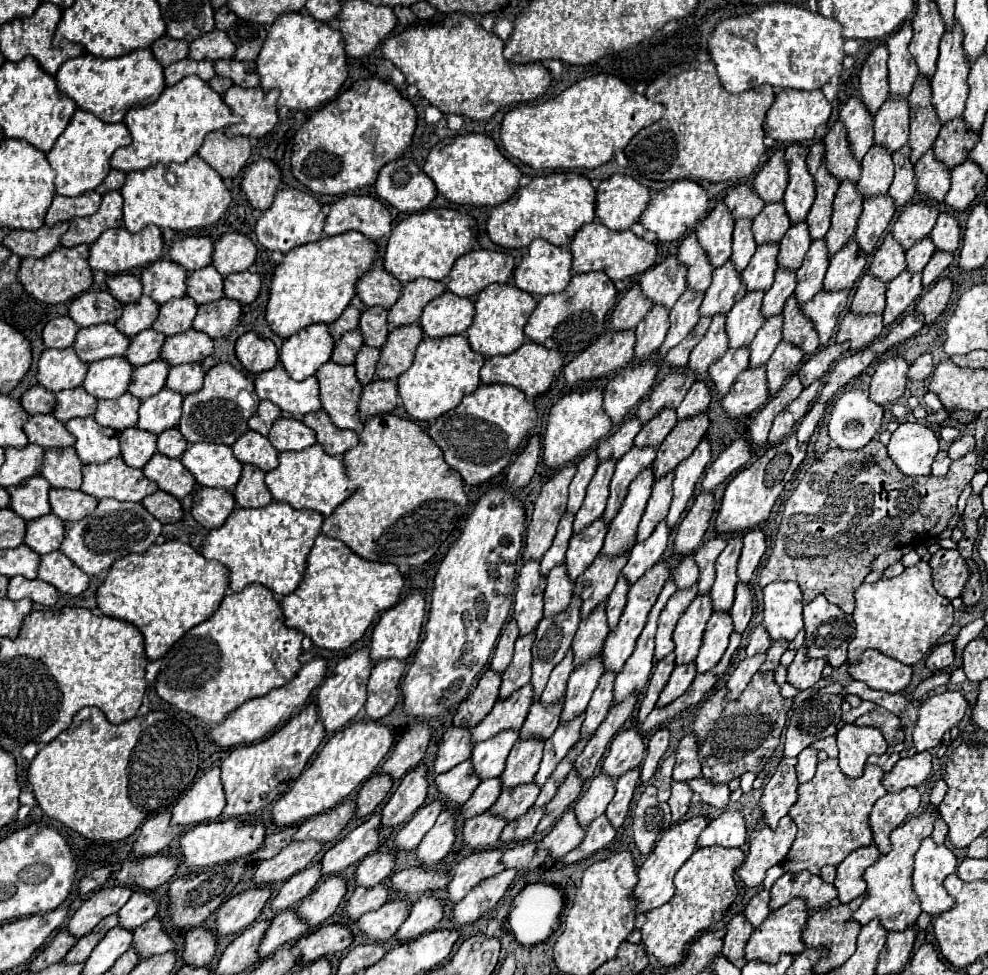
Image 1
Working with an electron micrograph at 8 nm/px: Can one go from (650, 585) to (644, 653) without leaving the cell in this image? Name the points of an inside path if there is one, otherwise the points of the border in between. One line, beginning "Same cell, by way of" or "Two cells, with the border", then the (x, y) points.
Two cells, with the border (622, 670), (628, 657), (634, 652), (638, 637), (644, 630), (648, 615), (654, 603), (658, 600), (660, 591), (662, 591), (664, 585), (671, 578)

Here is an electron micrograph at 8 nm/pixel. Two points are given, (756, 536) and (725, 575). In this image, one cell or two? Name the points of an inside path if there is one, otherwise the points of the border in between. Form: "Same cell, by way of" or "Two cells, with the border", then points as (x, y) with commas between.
Two cells, with the border (739, 582), (737, 576), (737, 564), (743, 547), (742, 535)

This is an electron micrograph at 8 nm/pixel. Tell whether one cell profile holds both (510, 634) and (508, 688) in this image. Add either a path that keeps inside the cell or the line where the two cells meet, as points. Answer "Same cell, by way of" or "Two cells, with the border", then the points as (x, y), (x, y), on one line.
Two cells, with the border (501, 674), (504, 674), (506, 672), (508, 665), (510, 665), (510, 663), (512, 662), (515, 644), (519, 636)

